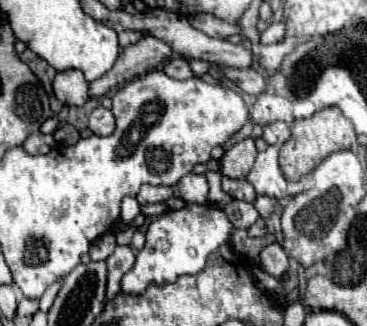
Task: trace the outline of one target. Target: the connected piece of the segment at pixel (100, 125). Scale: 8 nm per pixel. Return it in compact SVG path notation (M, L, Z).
M97 107L91 115L89 115L89 129L95 135L111 135L115 131L115 117L109 109L105 107Z

